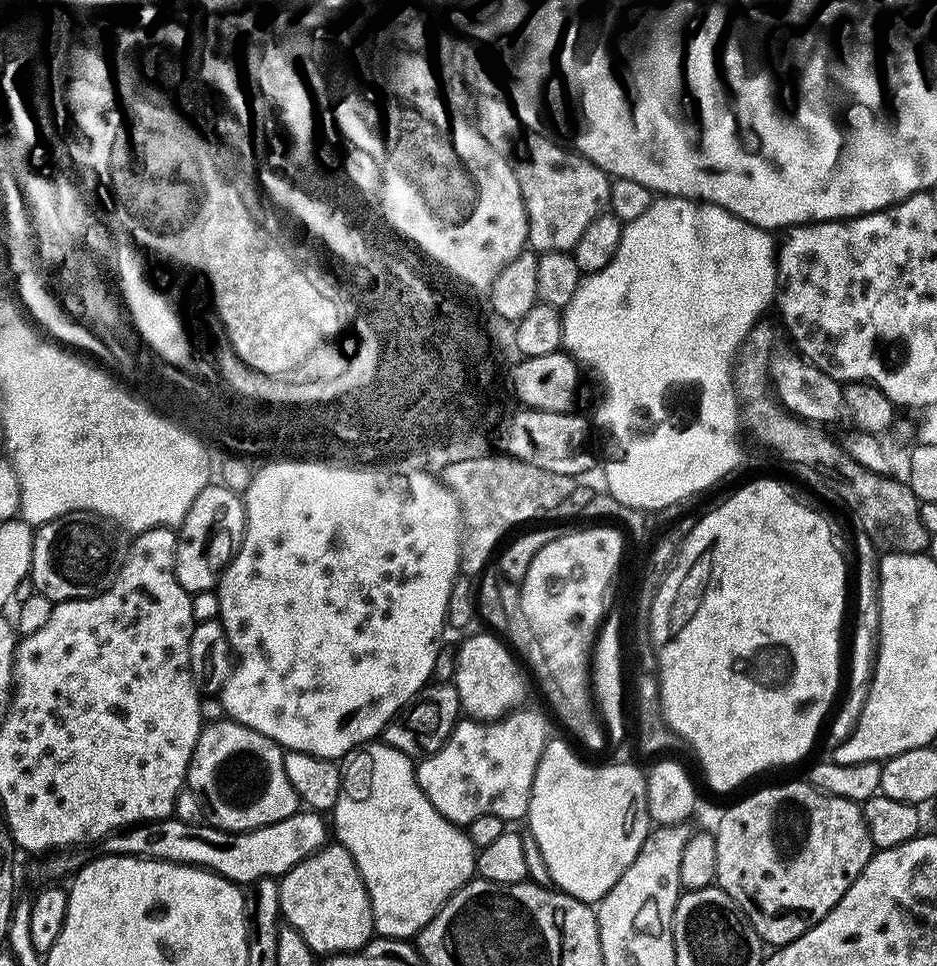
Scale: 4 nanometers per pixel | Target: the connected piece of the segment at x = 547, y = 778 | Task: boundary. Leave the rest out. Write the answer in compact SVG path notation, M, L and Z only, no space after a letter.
M558 738L549 739L544 746L544 752L540 756L540 761L534 774L532 783L532 797L526 801L528 808L527 831L532 833L536 840L536 846L545 860L545 866L548 867L548 879L559 891L566 893L567 896L573 896L575 900L585 902L598 902L618 882L618 878L634 862L638 850L644 845L644 840L648 837L650 831L650 817L648 814L648 782L645 773L637 768L604 768L604 772L592 772L592 768L580 768L572 756L568 756L568 748L564 748L564 742Z

